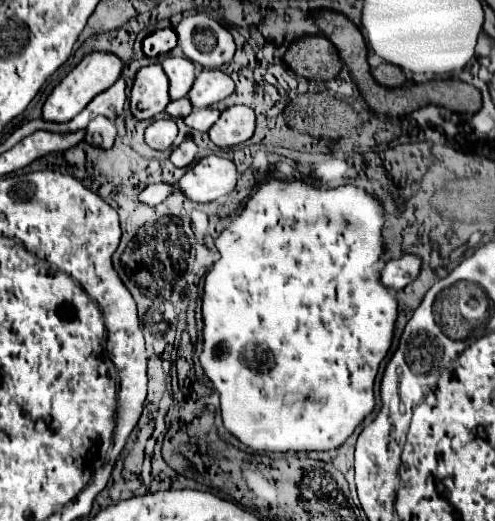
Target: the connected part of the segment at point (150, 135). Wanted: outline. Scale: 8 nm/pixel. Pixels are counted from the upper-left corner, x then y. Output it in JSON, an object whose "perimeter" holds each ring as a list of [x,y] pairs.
{"perimeter":[[[157,119],[145,129],[145,143],[151,149],[169,149],[177,137],[177,125],[173,119]]]}

